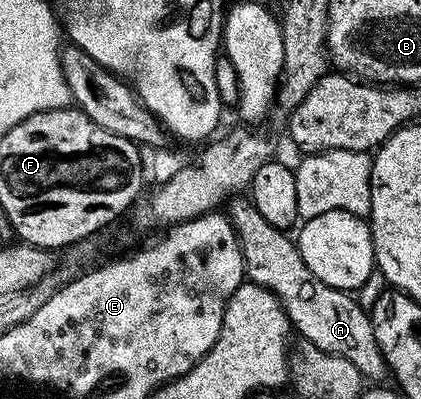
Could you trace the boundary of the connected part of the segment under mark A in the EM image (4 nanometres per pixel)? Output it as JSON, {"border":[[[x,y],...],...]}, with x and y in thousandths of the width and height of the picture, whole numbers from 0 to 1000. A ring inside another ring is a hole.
{"border":[[[558,494],[546,501],[551,509],[544,546],[549,566],[558,571],[558,591],[568,596],[568,622],[577,637],[580,692],[594,707],[641,729],[663,752],[675,779],[682,782],[682,807],[703,832],[713,830],[708,837],[717,847],[732,850],[743,865],[753,865],[753,875],[762,875],[772,885],[791,885],[800,895],[819,895],[819,905],[838,912],[865,952],[881,955],[881,950],[905,947],[907,940],[917,942],[922,937],[919,910],[910,902],[910,887],[895,865],[891,817],[881,812],[879,787],[865,772],[860,779],[834,752],[841,747],[827,732],[791,724],[753,694],[743,694],[743,684],[734,684],[724,654],[715,654],[715,634],[703,602],[684,581],[660,579],[648,564],[639,564],[639,554],[629,554],[629,544],[620,544],[620,534],[610,534],[606,516],[584,496],[568,496],[577,494]]]}

